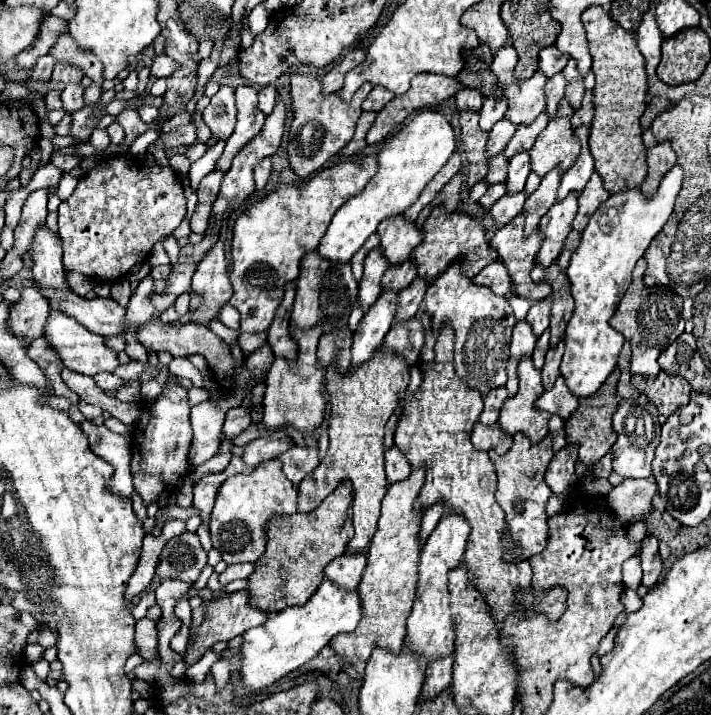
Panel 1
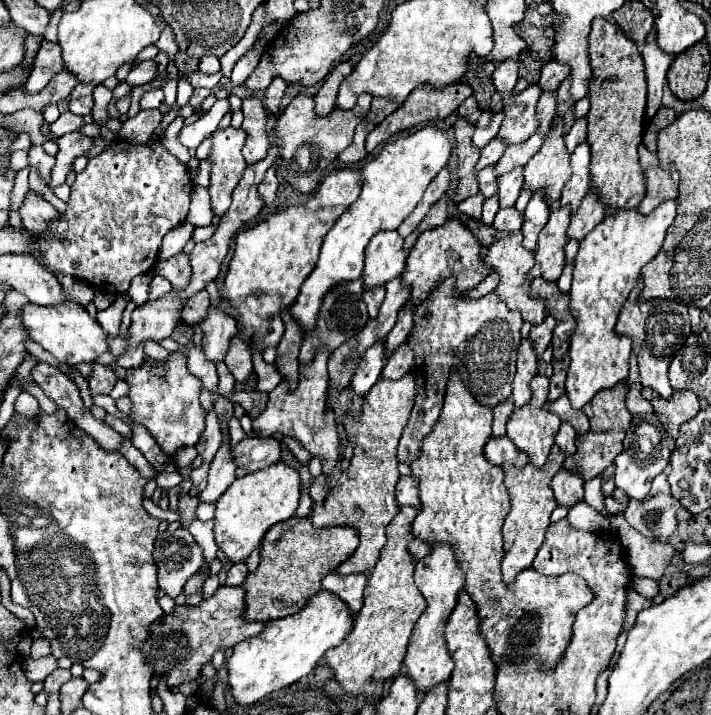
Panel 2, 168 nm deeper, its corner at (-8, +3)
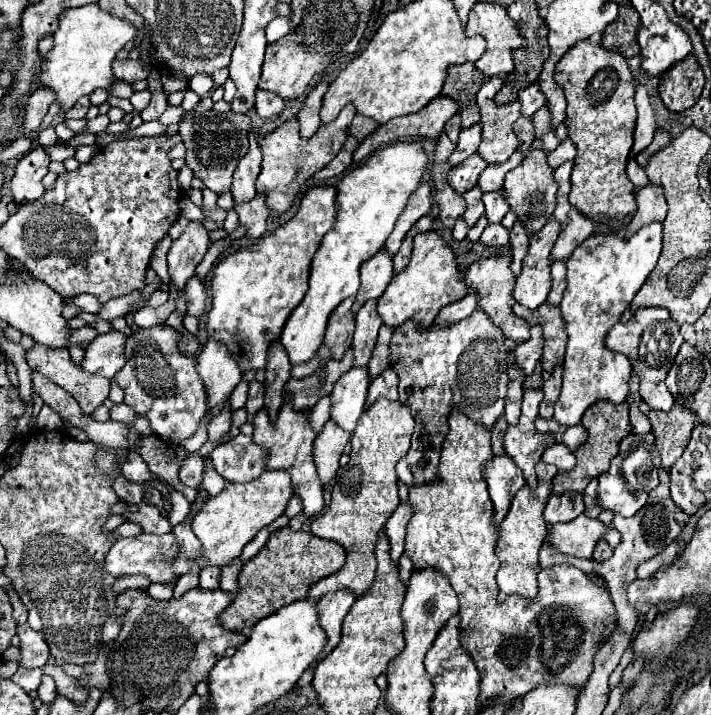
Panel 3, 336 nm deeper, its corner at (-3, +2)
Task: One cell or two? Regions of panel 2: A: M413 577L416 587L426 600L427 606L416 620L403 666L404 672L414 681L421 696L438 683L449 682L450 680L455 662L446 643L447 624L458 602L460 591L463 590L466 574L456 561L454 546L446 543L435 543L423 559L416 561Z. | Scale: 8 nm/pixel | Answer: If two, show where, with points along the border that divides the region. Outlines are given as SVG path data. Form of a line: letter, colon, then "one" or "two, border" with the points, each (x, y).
A: one

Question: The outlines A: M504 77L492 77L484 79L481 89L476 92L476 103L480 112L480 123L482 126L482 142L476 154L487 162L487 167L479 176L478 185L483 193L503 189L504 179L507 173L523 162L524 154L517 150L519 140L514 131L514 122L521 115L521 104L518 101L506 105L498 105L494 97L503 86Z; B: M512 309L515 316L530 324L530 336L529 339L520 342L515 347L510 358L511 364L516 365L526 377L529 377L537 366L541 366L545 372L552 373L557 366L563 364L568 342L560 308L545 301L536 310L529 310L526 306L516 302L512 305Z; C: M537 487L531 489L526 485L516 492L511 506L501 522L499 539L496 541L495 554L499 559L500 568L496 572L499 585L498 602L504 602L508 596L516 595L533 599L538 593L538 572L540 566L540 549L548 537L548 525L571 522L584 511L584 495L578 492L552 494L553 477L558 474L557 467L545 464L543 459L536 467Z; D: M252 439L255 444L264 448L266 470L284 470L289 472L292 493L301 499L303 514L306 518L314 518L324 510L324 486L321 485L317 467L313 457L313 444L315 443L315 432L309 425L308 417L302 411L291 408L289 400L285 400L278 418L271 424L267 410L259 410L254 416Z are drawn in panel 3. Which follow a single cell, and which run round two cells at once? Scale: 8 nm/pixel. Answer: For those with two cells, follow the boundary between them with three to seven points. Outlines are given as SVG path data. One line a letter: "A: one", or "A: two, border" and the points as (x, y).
A: two, border (516, 150), (504, 161), (488, 165)
B: two, border (530, 325), (537, 324), (541, 329), (543, 344), (539, 365)
C: two, border (551, 493), (542, 512), (542, 518), (548, 524)
D: one

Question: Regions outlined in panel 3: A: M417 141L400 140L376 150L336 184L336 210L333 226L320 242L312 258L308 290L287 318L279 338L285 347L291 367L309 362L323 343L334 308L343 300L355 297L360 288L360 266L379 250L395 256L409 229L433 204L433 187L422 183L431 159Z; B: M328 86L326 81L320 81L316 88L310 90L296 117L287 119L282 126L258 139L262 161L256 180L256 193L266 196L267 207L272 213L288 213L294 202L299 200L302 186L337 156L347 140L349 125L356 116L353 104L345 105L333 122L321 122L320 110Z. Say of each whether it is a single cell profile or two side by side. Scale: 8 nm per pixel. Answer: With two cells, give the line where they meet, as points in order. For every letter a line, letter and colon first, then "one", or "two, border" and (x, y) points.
A: two, border (421, 182), (409, 196), (394, 223), (393, 229), (384, 241), (382, 249)
B: two, border (296, 117), (298, 133), (303, 138), (308, 138), (322, 124)

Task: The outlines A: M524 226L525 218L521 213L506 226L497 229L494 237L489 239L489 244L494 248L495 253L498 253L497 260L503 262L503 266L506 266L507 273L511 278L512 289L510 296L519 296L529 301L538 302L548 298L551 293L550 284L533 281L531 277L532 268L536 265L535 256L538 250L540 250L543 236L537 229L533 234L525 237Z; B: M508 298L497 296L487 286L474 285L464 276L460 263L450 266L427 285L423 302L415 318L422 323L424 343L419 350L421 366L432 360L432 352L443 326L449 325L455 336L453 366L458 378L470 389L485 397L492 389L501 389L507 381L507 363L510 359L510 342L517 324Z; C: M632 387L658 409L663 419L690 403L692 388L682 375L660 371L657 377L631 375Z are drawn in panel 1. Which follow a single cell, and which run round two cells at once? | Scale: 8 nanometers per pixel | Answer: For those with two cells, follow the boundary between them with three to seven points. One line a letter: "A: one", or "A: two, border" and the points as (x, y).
A: one
B: one
C: one

